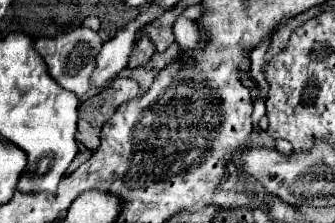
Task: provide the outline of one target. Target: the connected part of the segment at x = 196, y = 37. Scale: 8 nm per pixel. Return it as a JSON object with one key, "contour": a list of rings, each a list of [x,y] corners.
{"contour":[[[178,17],[174,23],[174,39],[180,47],[194,47],[198,41],[202,41],[200,31],[194,21],[186,17]]]}

